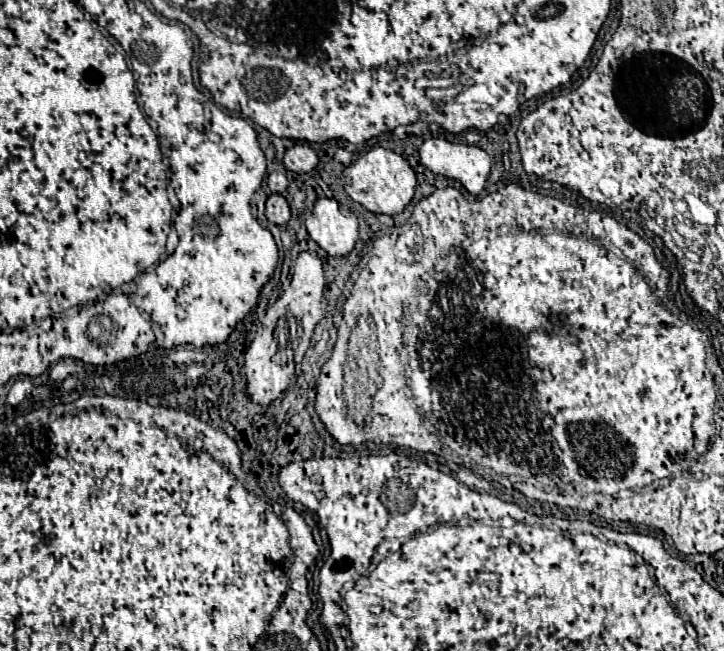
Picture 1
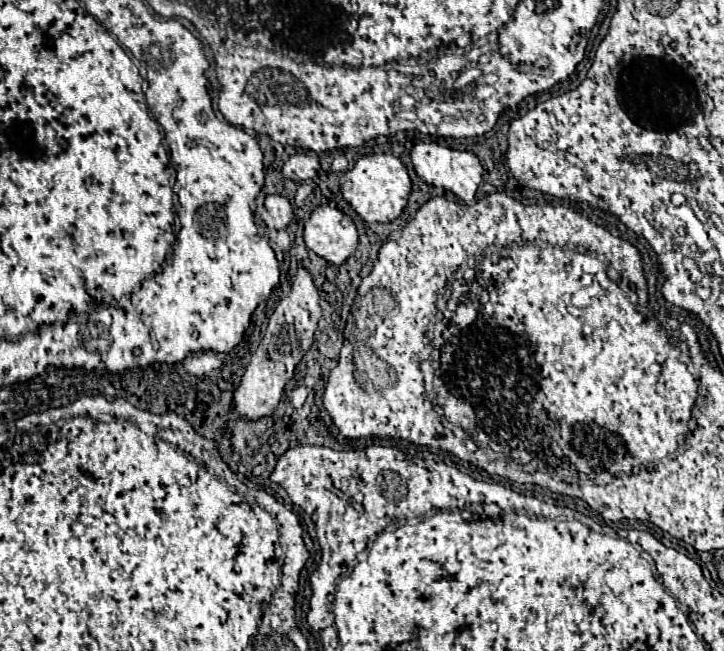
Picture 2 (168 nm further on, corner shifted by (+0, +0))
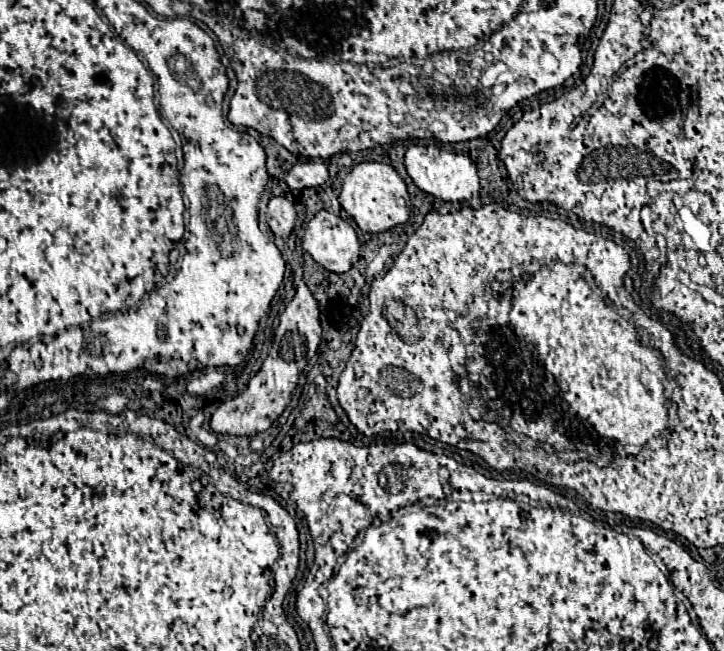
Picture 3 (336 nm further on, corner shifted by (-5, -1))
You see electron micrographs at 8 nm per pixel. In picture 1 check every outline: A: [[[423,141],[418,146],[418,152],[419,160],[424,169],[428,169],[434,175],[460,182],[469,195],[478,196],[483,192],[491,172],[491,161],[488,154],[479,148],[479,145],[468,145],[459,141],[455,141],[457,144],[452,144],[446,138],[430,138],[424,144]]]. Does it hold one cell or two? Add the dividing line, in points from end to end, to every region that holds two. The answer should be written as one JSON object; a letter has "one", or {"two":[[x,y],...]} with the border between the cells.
{"A":"one"}

